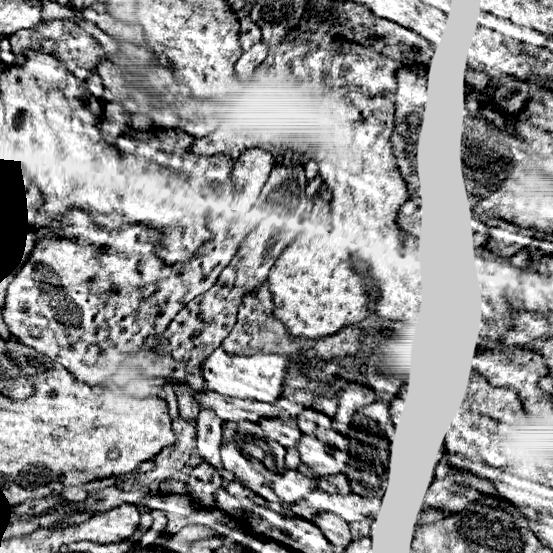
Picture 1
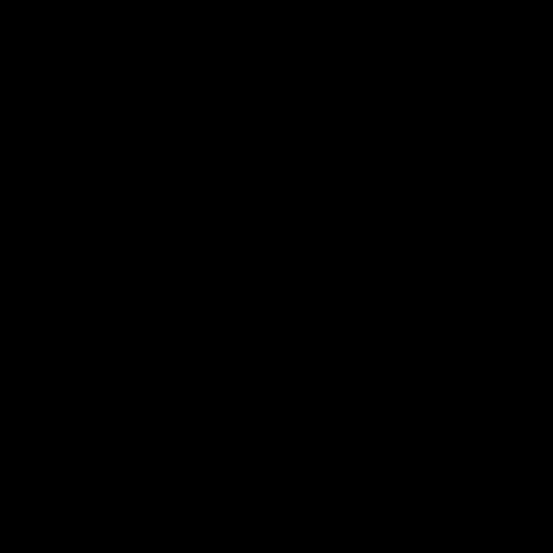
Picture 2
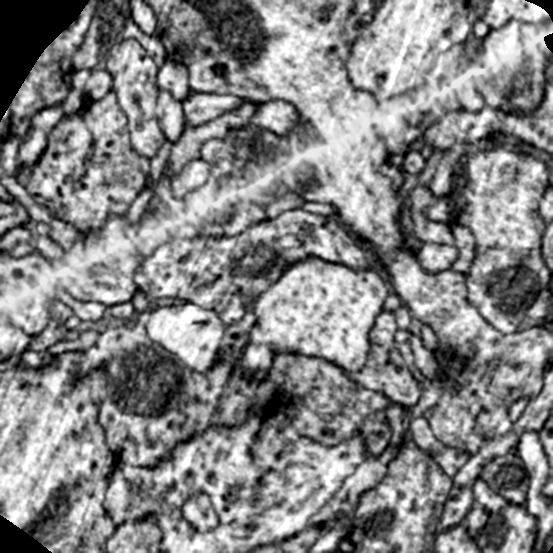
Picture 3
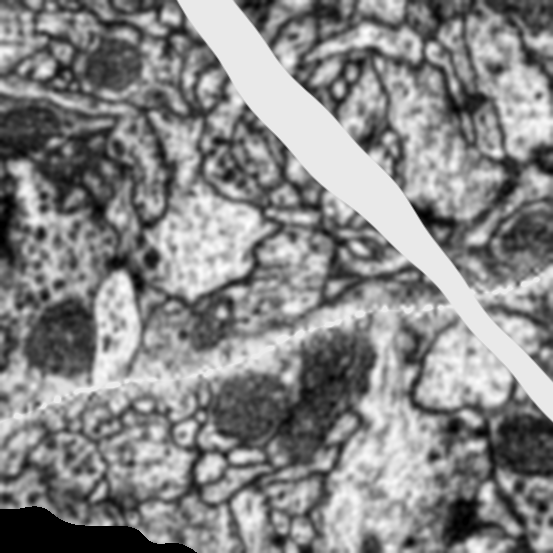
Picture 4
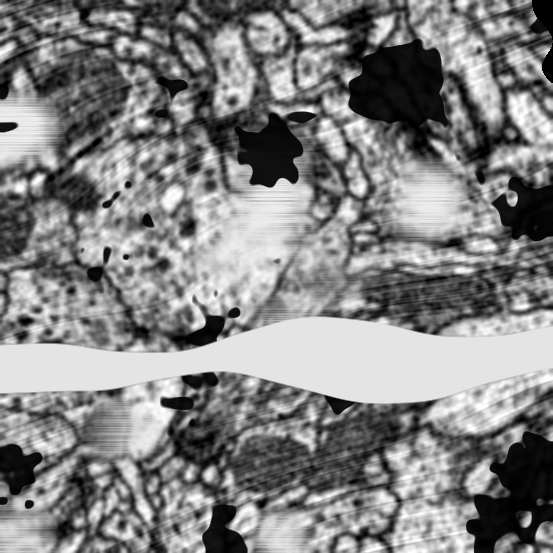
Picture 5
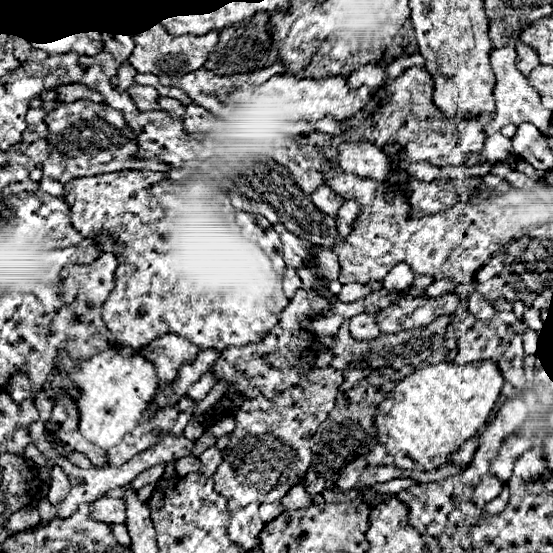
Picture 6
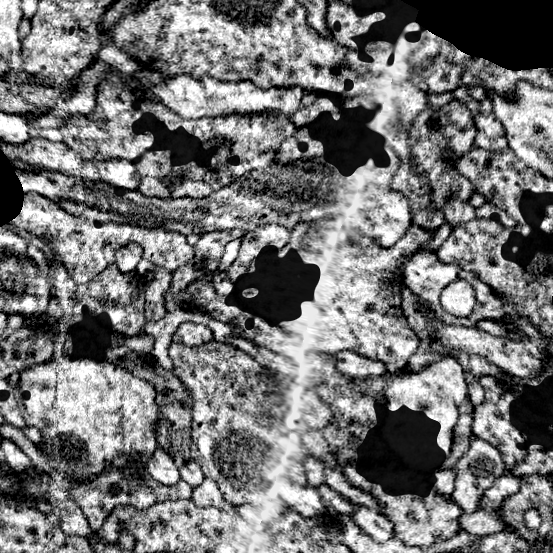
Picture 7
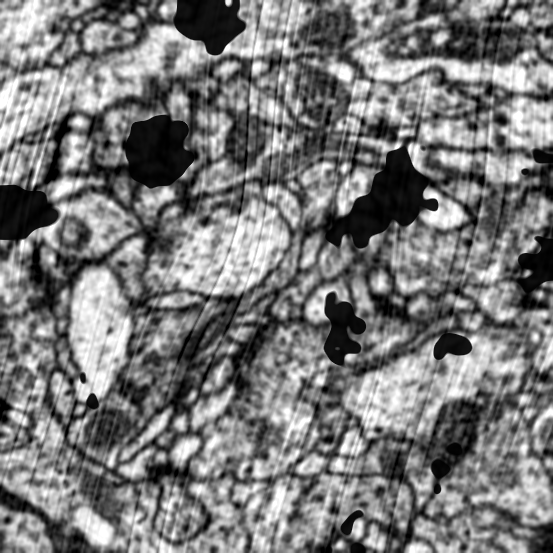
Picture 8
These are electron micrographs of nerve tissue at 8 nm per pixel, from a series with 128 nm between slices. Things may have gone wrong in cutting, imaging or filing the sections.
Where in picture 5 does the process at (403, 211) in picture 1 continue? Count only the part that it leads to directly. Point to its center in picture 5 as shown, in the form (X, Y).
(274, 391)

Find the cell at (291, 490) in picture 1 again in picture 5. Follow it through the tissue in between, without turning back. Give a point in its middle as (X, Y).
(288, 500)

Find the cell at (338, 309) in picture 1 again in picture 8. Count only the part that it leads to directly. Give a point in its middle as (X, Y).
(220, 245)

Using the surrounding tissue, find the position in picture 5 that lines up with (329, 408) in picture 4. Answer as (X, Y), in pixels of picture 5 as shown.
(349, 452)

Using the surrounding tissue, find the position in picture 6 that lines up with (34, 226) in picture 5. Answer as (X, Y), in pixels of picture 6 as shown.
(35, 216)

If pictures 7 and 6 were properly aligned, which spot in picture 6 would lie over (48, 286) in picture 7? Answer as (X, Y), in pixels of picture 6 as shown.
(488, 279)

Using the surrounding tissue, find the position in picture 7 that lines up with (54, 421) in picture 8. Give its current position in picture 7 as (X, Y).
(481, 479)

